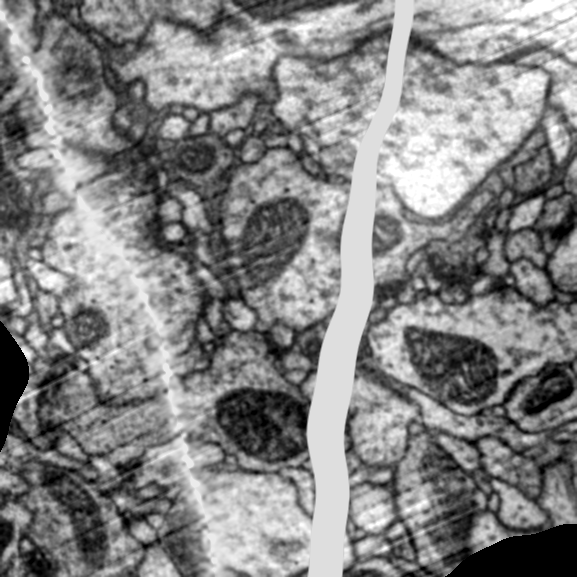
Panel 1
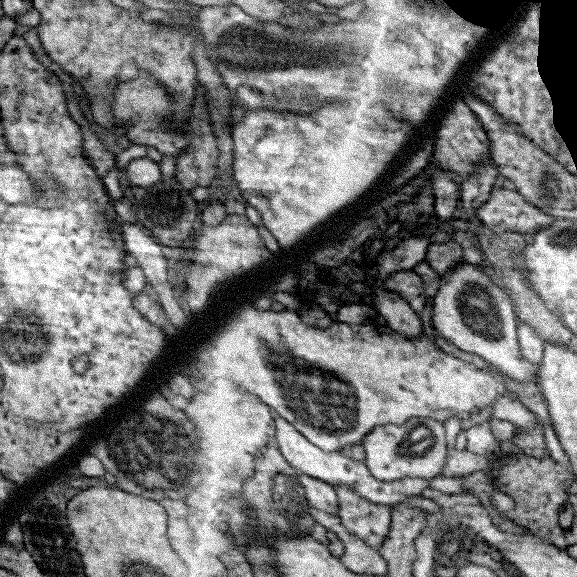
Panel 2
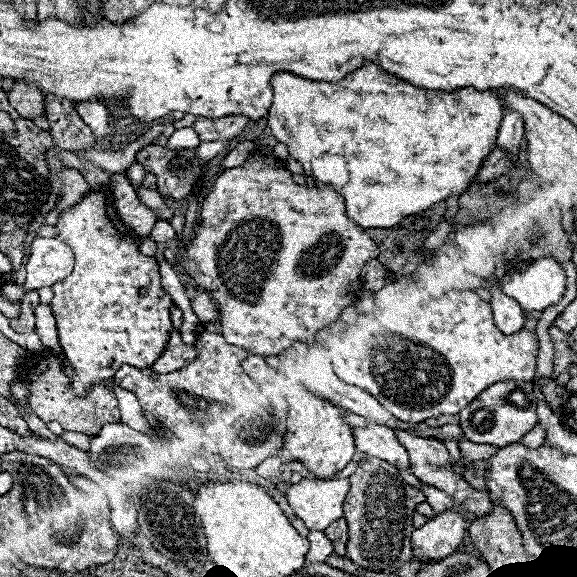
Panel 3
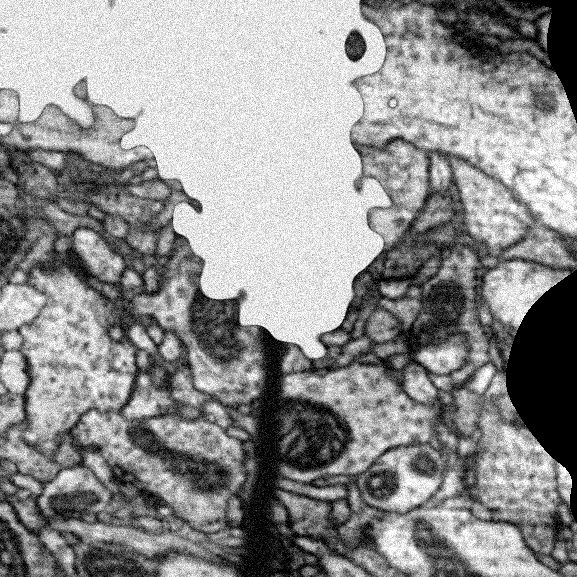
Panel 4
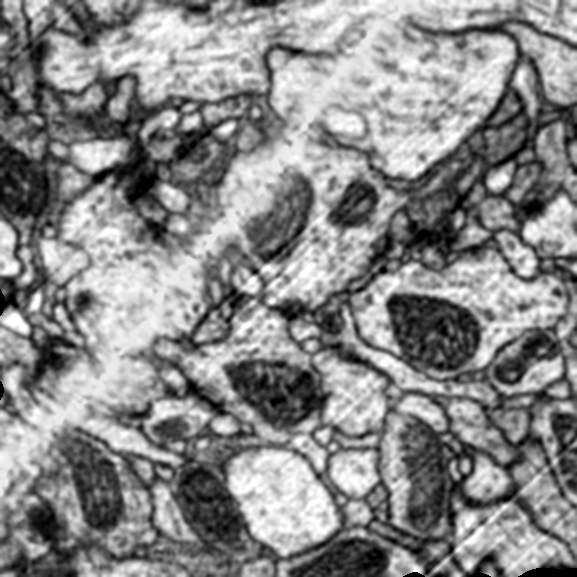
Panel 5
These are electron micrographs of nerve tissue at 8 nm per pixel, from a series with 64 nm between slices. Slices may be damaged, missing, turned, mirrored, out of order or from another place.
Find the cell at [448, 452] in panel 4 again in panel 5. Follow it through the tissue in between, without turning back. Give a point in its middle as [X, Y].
[562, 388]

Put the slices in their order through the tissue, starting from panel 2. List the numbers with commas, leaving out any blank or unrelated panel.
2, 1, 5, 3, 4

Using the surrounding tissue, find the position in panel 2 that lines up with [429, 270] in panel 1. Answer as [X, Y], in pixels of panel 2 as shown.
[294, 285]

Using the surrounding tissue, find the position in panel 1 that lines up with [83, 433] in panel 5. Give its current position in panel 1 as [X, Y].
[78, 481]

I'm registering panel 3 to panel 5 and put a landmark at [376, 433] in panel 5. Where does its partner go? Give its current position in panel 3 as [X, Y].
[342, 467]

